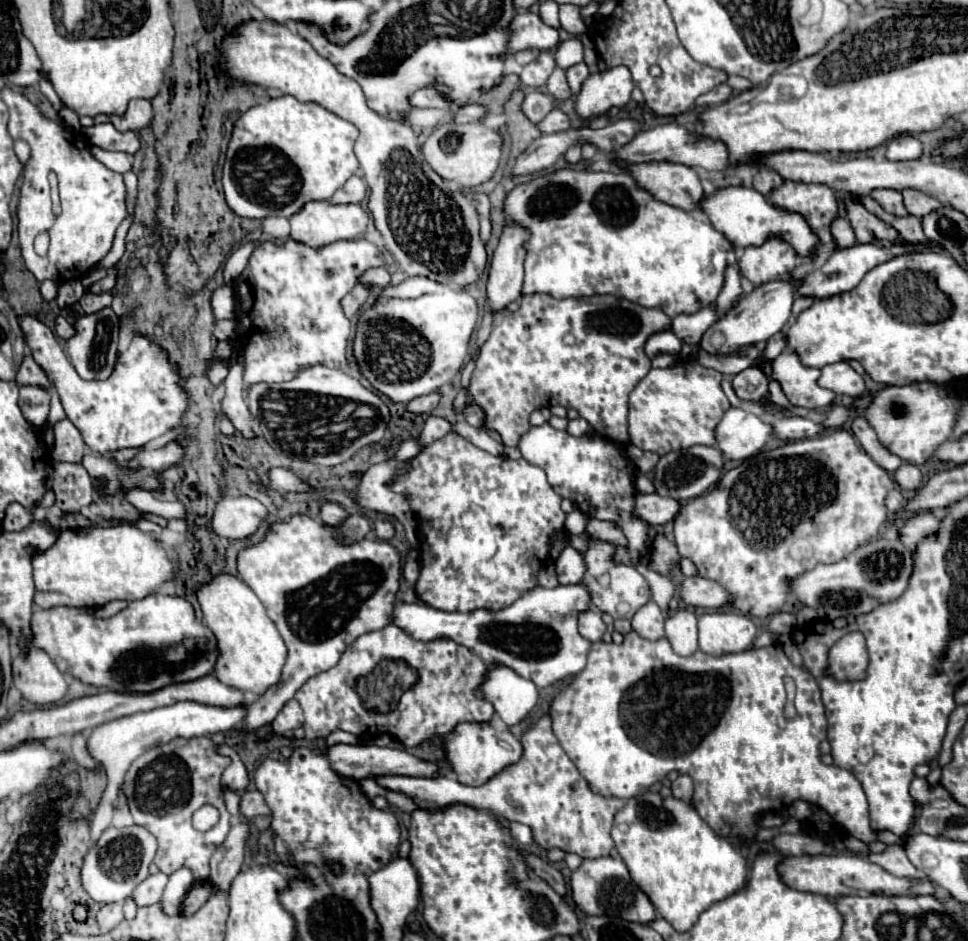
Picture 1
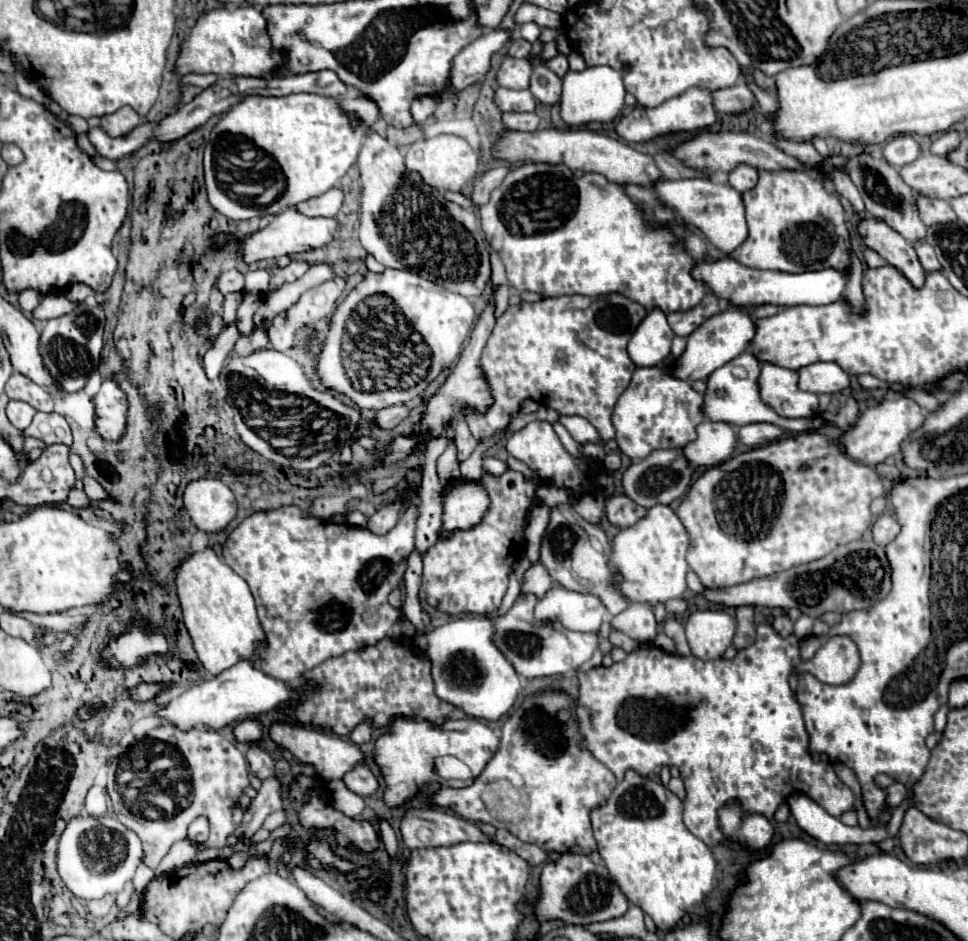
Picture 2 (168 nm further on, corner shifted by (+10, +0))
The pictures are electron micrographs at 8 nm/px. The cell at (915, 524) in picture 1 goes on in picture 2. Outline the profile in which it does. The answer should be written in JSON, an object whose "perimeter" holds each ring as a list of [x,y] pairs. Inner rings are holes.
{"perimeter":[[[881,515],[877,517],[875,525],[873,525],[873,539],[881,545],[891,543],[901,531],[901,525],[897,523],[897,519],[893,515]]]}

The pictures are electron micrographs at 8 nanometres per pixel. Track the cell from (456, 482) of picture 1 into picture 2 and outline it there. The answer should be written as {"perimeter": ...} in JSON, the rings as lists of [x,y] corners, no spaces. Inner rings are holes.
{"perimeter":[[[507,469],[503,475],[491,475],[483,471],[479,483],[487,491],[491,503],[481,519],[481,523],[469,527],[469,529],[455,529],[449,535],[437,535],[437,543],[431,545],[423,553],[423,577],[421,577],[421,589],[419,589],[419,599],[429,603],[431,607],[447,613],[447,615],[495,615],[497,609],[501,607],[501,601],[507,591],[507,581],[513,571],[515,561],[519,561],[525,553],[525,525],[527,525],[527,515],[529,507],[537,503],[537,483],[529,477],[525,477],[519,471]]]}

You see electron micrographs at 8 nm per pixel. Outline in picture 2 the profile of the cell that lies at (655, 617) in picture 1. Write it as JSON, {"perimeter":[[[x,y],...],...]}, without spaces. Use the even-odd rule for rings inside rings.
{"perimeter":[[[631,603],[613,617],[611,625],[639,643],[653,643],[657,637],[657,621],[649,603]]]}

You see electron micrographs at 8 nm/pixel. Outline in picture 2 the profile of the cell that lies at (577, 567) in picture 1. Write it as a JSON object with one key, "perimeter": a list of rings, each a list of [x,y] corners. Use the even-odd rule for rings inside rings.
{"perimeter":[[[535,563],[535,565],[531,565],[531,567],[527,569],[521,591],[523,591],[523,593],[535,593],[537,597],[543,597],[553,585],[555,585],[555,583],[553,583],[547,567],[545,567],[543,563]]]}

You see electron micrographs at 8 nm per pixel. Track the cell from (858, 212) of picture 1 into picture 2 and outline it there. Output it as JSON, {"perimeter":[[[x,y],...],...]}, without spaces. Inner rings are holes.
{"perimeter":[[[865,217],[857,223],[857,233],[863,245],[877,251],[881,257],[885,257],[887,263],[903,271],[903,275],[915,285],[921,287],[925,279],[925,271],[913,251],[913,247],[897,233],[893,231],[885,221],[875,217]]]}

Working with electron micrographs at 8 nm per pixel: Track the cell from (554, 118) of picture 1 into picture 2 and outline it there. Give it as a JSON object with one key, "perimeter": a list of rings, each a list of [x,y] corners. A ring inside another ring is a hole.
{"perimeter":[[[503,113],[503,123],[507,129],[533,133],[539,129],[541,119],[535,113]]]}

